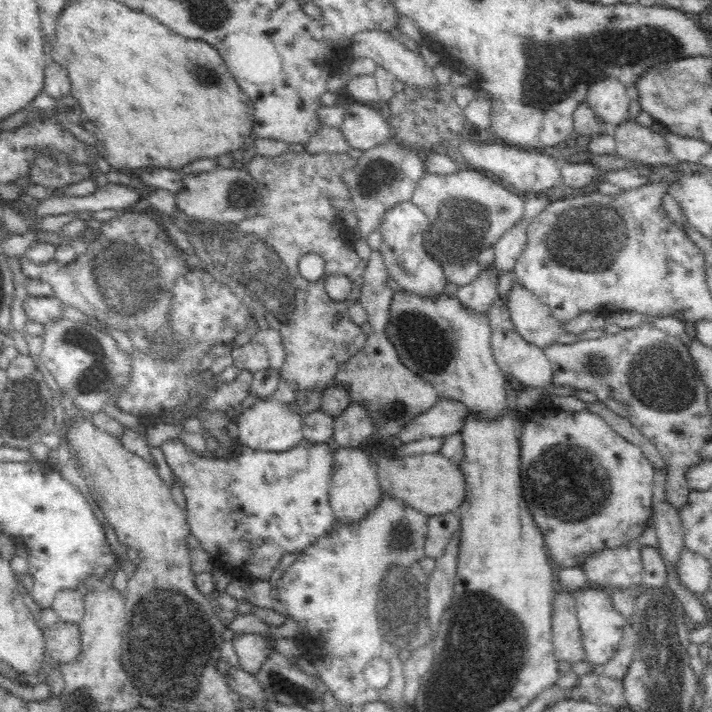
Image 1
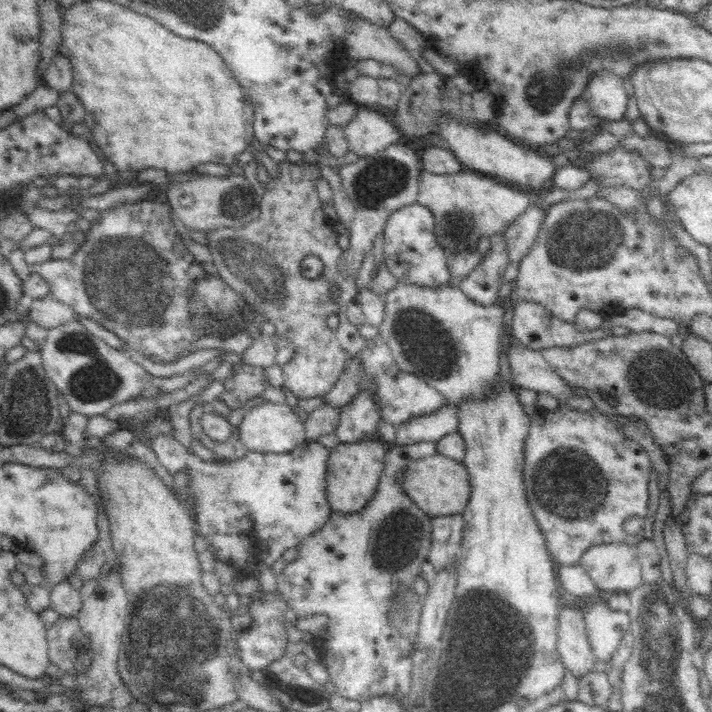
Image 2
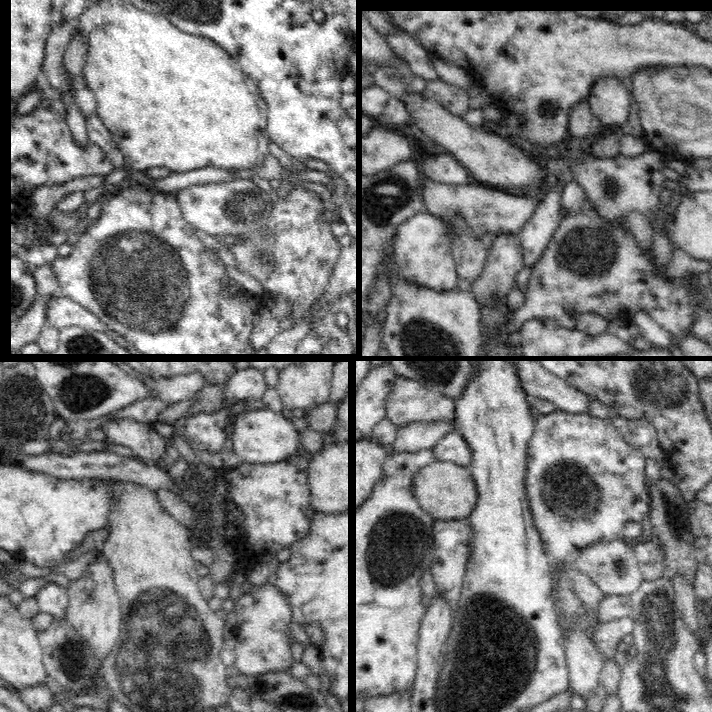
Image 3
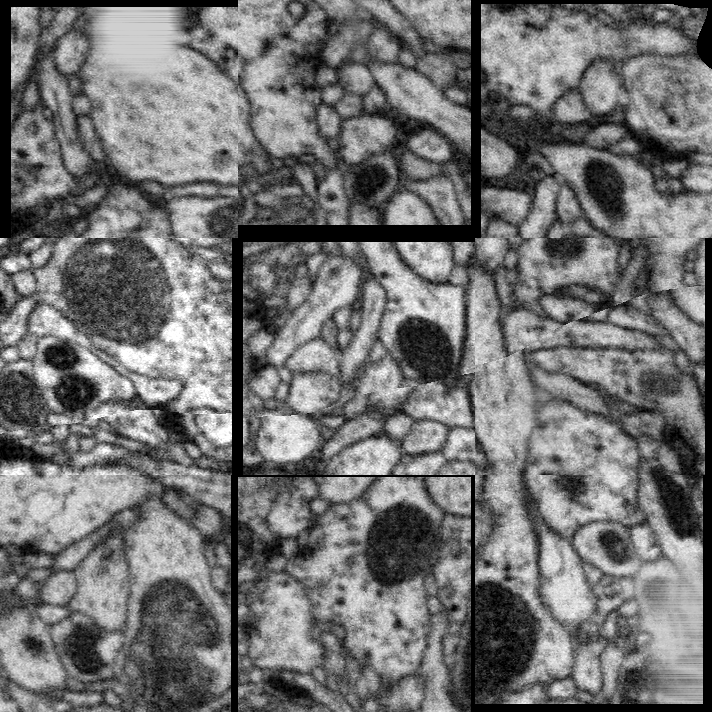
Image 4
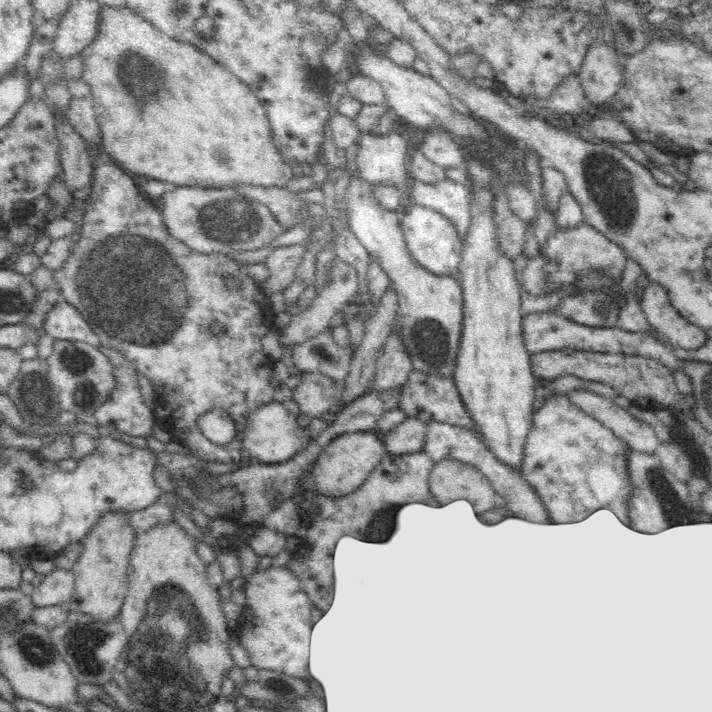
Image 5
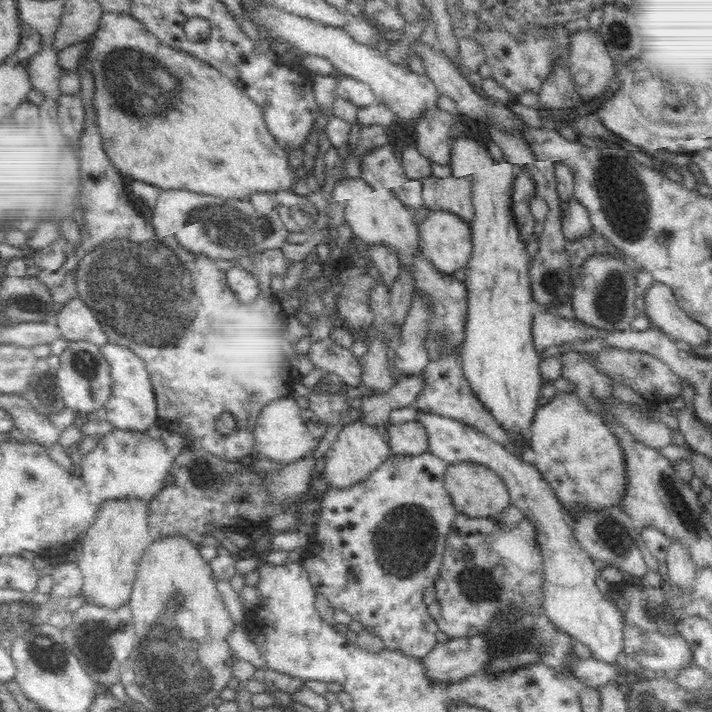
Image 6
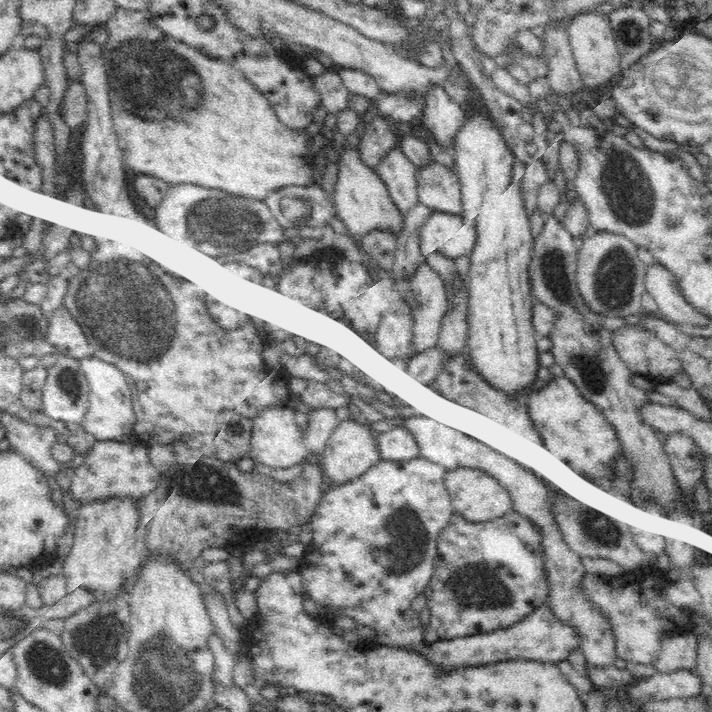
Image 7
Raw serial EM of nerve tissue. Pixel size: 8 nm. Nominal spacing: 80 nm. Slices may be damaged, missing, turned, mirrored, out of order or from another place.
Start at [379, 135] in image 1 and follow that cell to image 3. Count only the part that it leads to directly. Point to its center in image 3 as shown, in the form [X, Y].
[382, 148]

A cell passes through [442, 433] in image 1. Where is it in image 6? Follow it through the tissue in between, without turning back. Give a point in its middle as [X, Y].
[408, 439]

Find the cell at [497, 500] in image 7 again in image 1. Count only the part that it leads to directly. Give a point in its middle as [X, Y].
[432, 484]

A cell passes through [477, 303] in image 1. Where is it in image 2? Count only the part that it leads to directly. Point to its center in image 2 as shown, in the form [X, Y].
[482, 286]

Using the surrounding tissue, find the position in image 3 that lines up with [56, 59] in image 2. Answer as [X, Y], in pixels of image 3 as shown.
[66, 56]

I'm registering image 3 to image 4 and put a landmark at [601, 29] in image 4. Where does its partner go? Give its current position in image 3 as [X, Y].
[608, 35]

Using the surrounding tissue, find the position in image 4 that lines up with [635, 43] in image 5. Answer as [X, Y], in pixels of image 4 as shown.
[633, 48]

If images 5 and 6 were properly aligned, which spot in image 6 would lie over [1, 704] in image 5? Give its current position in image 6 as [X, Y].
[9, 702]

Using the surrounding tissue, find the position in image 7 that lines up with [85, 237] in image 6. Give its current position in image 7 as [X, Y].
[83, 249]

